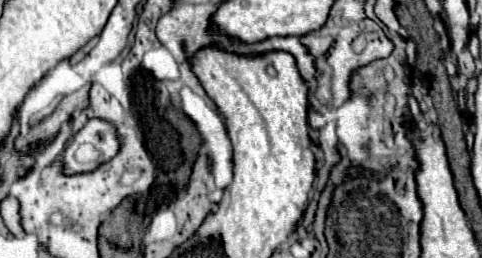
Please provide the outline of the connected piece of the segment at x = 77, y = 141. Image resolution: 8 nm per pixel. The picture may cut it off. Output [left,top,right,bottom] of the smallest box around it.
[65,119,119,173]

